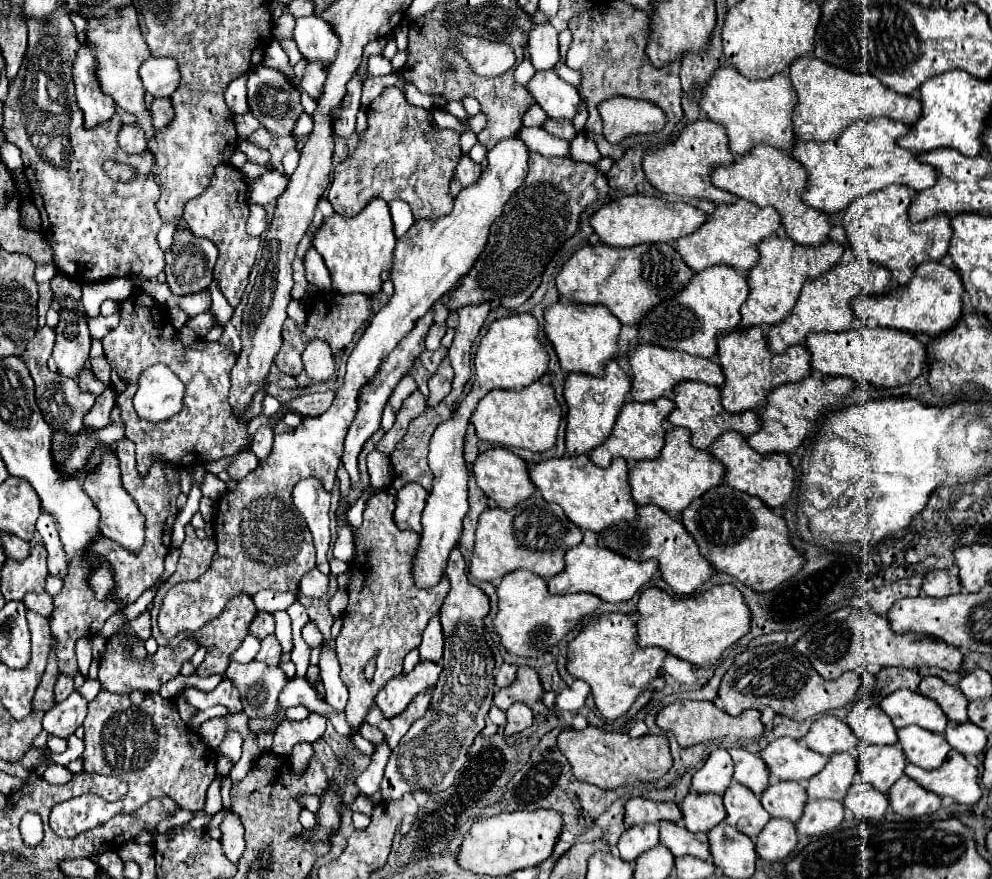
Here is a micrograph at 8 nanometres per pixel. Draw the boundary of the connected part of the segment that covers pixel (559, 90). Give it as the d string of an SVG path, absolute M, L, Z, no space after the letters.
M536 71L526 87L528 93L532 93L532 99L550 117L574 119L580 95L570 83L562 81L554 71Z

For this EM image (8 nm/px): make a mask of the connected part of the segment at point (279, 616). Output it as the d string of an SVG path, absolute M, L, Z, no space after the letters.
M277 611L273 614L275 620L275 633L278 643L282 645L282 651L292 651L293 638L291 619L286 611Z

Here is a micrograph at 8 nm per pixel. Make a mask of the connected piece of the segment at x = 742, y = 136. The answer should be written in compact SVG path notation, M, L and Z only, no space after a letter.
M722 65L710 81L704 85L704 93L698 101L698 107L708 115L708 119L724 125L728 135L730 151L744 155L752 145L766 143L778 149L792 149L792 109L796 105L796 93L792 91L790 79L786 75L774 75L770 79L752 81L740 75L734 67Z

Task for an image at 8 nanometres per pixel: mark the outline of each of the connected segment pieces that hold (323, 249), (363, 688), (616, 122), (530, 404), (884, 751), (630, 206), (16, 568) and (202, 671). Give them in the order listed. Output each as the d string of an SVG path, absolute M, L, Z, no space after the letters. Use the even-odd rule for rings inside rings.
M376 197L354 217L342 217L338 213L332 217L326 217L318 227L318 231L314 231L312 245L322 255L330 271L332 291L342 295L380 293L382 289L380 273L392 269L392 251L396 245L388 203Z
M378 493L370 499L362 527L352 527L354 535L354 559L350 561L348 583L348 607L342 615L342 631L336 639L336 655L342 667L342 681L350 691L346 703L346 719L356 729L368 709L374 705L376 693L402 671L402 659L420 645L424 627L432 615L438 615L444 597L448 595L448 579L444 577L432 589L418 589L412 579L412 555L420 543L420 535L414 531L400 531L392 519L394 495ZM370 657L376 657L376 673L372 679L364 677L364 665Z
M610 97L600 103L598 111L604 121L604 137L610 143L618 143L630 133L654 133L666 123L660 107L630 97Z
M536 381L520 391L510 391L510 389L490 391L478 403L476 411L470 417L470 423L474 425L474 431L482 441L498 443L502 447L520 447L542 453L554 447L560 419L562 419L562 409L554 399L552 385L548 383L542 385L540 381Z
M862 745L860 749L860 773L880 793L888 789L904 775L906 757L898 745Z
M626 195L602 205L592 217L590 227L610 247L634 247L642 243L676 243L676 239L692 233L706 221L706 215L688 203L662 203L654 197Z
M38 541L24 561L6 559L2 567L2 595L6 601L22 601L28 591L42 593L46 581L46 549Z
M240 593L240 595L232 597L232 599L226 603L224 611L222 611L216 619L212 619L208 625L204 625L200 631L196 631L196 633L192 635L192 637L194 637L200 645L204 645L206 651L208 651L208 653L206 653L206 659L204 659L202 665L198 667L198 675L200 675L200 677L208 677L208 675L212 675L212 673L220 673L220 675L226 673L226 669L228 669L228 665L230 665L228 655L230 655L230 653L244 641L244 637L248 635L248 625L252 623L254 615L256 615L256 607L254 607L252 599L250 599L246 593Z

